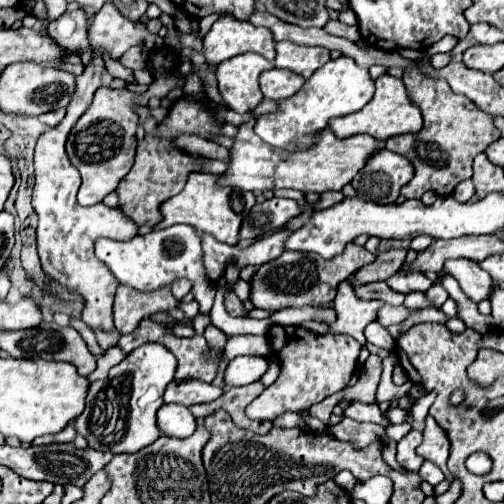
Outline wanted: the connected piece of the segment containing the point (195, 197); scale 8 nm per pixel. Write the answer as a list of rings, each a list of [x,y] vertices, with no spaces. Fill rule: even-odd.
[[[193,172],[187,178],[187,186],[177,196],[173,196],[171,200],[167,200],[161,206],[165,220],[161,220],[157,226],[169,228],[173,224],[189,224],[197,232],[205,232],[205,234],[215,236],[219,242],[237,244],[241,222],[243,222],[243,210],[251,210],[251,206],[255,206],[253,192],[243,192],[243,190],[235,190],[229,186],[217,186],[215,174]]]

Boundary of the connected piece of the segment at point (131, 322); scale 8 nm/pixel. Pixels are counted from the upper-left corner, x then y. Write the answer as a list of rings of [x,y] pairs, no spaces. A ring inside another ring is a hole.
[[[119,286],[115,294],[115,304],[113,304],[113,322],[121,334],[129,334],[139,326],[139,322],[145,316],[173,310],[177,306],[179,302],[169,288],[141,294],[137,290],[129,290],[129,286]]]

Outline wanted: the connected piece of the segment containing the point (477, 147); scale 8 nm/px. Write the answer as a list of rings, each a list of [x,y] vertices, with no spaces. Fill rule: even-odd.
[[[405,68],[403,82],[409,88],[411,100],[419,106],[425,124],[417,134],[393,136],[385,142],[391,152],[409,158],[415,166],[415,176],[401,188],[401,194],[405,198],[421,198],[423,192],[433,190],[439,196],[449,196],[459,182],[473,176],[473,158],[501,138],[493,124],[495,116],[479,110],[473,100],[453,94],[443,78],[429,78],[423,70]]]

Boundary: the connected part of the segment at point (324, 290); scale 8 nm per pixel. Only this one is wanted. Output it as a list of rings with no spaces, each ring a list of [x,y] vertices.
[[[349,244],[343,254],[325,260],[319,254],[305,252],[283,252],[277,260],[259,266],[253,282],[251,282],[251,302],[257,308],[265,310],[281,310],[289,306],[319,306],[335,298],[337,284],[353,276],[365,264],[371,264],[375,254],[367,252],[363,246]]]

